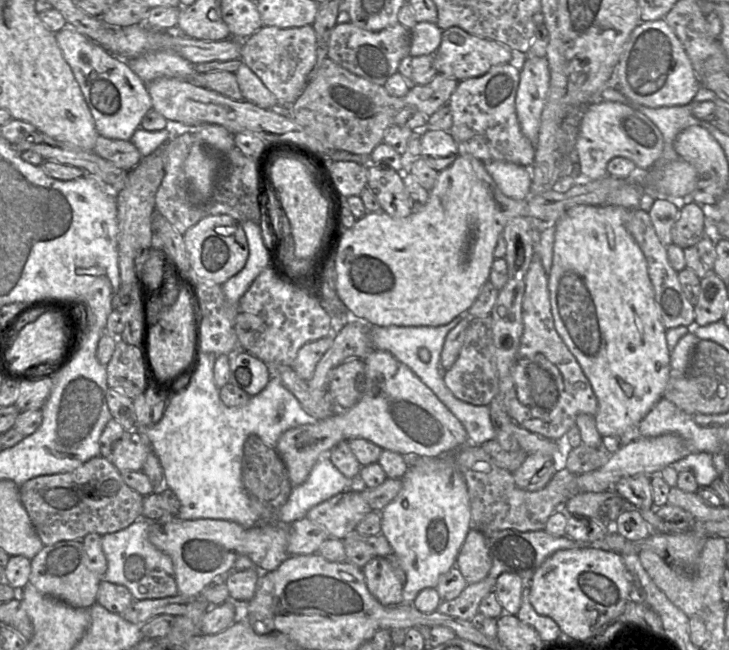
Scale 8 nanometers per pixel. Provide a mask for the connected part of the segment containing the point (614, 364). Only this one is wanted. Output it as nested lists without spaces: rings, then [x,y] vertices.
[[[610,204],[578,205],[566,211],[555,223],[553,263],[548,274],[548,288],[555,328],[565,345],[578,361],[597,398],[598,409],[593,416],[596,429],[602,438],[613,438],[622,442],[635,435],[635,429],[639,422],[663,397],[663,392],[671,376],[671,353],[667,346],[666,328],[662,323],[660,310],[655,300],[654,289],[648,274],[646,257],[624,224],[628,211],[629,209]]]

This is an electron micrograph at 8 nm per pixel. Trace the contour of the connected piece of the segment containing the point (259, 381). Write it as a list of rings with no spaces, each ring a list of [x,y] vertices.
[[[246,351],[231,352],[230,382],[251,397],[259,394],[270,380],[267,364]]]

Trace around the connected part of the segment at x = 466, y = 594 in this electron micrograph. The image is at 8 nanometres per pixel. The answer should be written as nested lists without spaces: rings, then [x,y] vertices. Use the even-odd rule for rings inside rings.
[[[488,575],[477,583],[468,584],[457,598],[441,601],[437,611],[471,621],[479,612],[481,601],[494,591],[495,583],[496,579]]]

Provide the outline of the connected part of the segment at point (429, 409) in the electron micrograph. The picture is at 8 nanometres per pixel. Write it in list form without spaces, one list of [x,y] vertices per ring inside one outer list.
[[[374,349],[365,359],[366,385],[360,400],[350,409],[336,413],[315,425],[301,425],[281,434],[276,451],[283,460],[293,487],[306,481],[318,459],[330,451],[340,441],[363,438],[382,449],[388,449],[401,455],[438,456],[445,452],[456,452],[468,440],[461,422],[438,399],[435,393],[405,364],[390,352]]]

